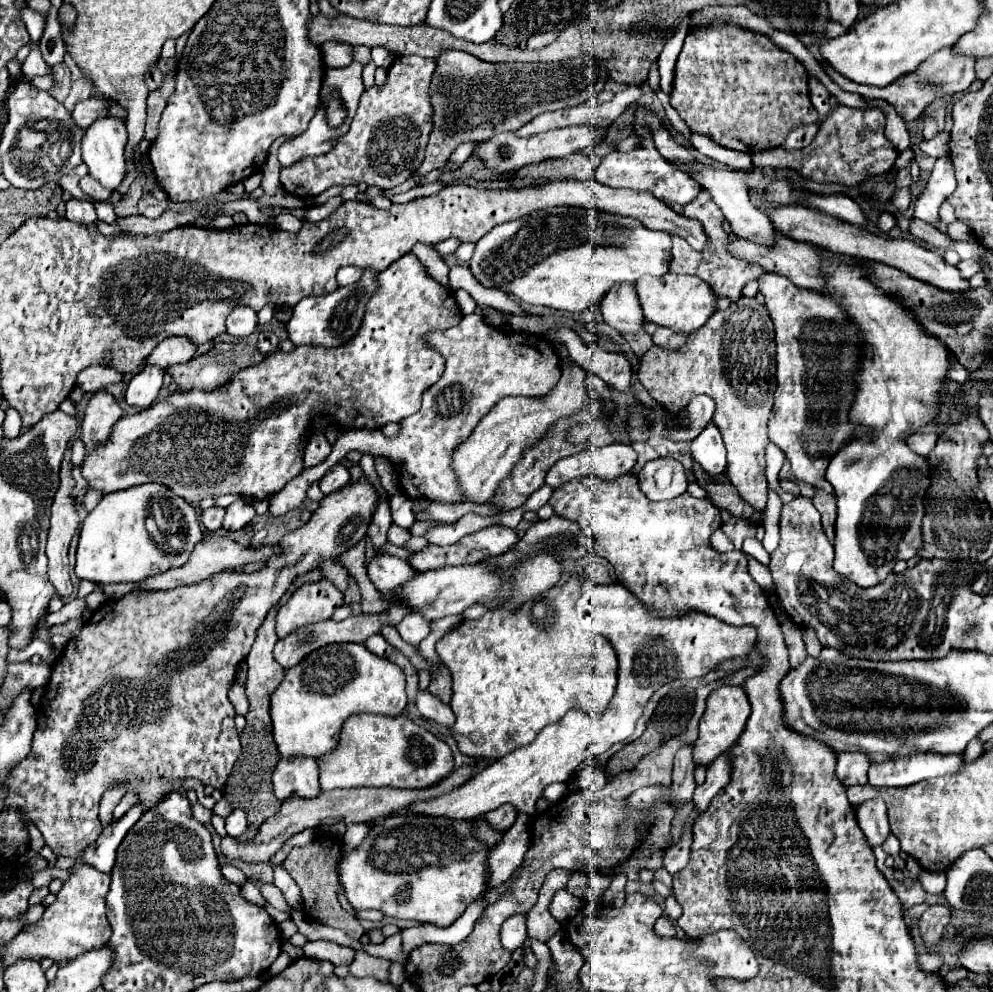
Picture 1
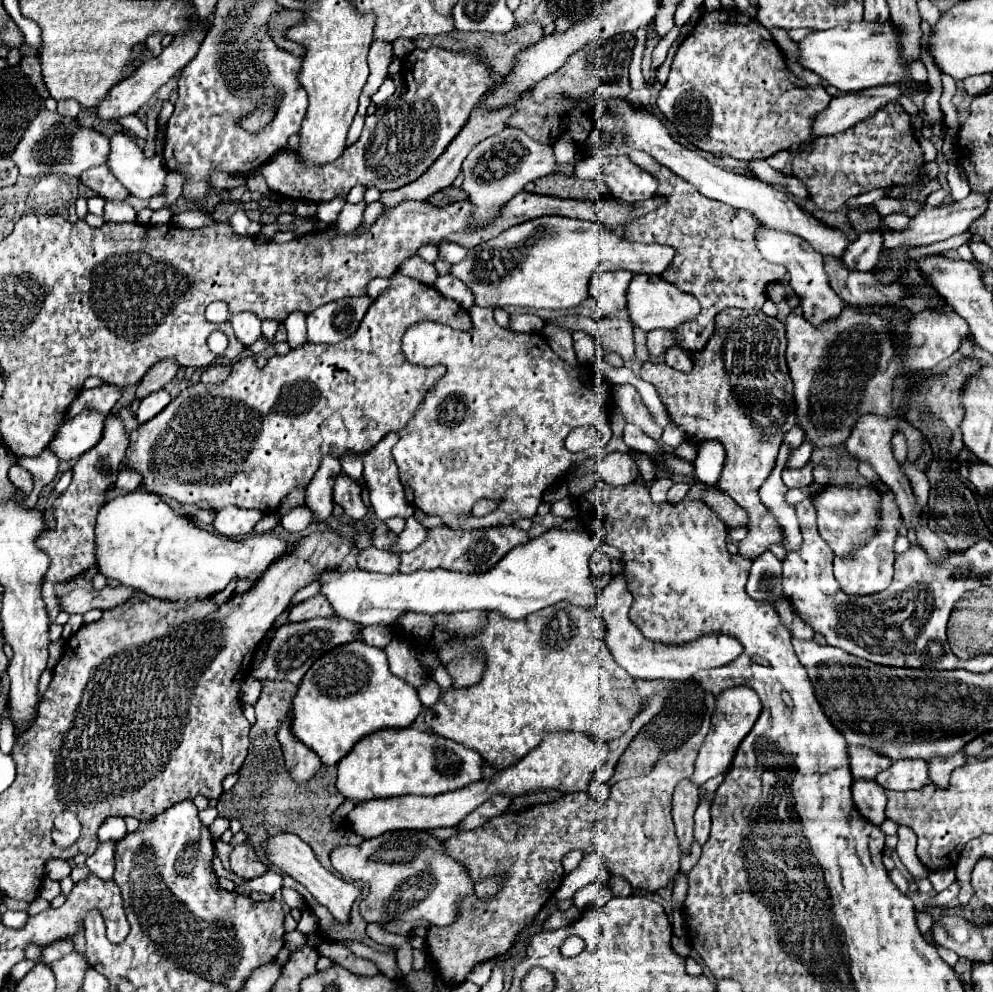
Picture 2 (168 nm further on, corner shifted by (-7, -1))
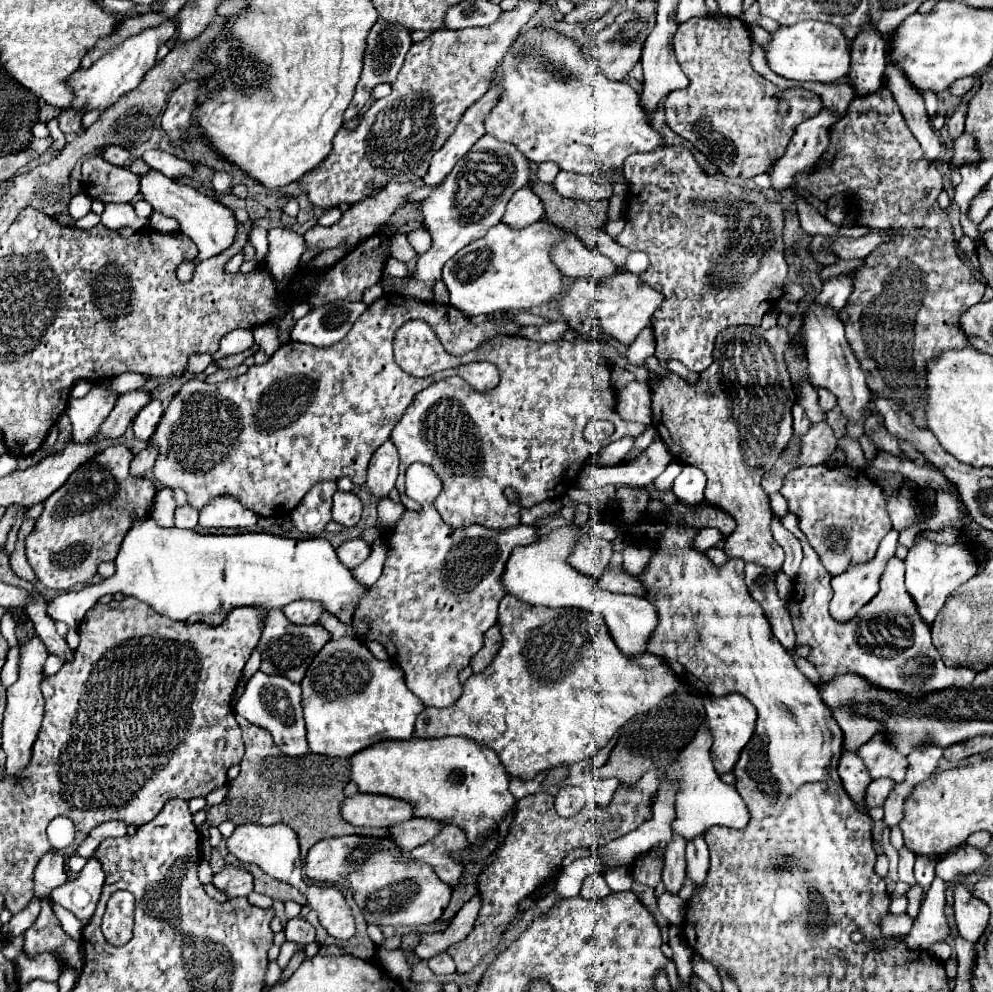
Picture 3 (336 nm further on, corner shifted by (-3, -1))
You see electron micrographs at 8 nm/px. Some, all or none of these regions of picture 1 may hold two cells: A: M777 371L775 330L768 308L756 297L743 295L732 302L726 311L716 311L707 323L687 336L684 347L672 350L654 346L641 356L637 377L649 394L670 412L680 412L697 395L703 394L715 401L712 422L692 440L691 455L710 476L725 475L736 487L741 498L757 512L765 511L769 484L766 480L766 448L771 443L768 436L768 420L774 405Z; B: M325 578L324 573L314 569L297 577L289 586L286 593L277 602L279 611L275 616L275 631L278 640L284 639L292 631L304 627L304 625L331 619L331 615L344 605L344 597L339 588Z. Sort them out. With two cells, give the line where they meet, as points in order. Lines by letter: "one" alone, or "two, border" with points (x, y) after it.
A: two, border (712, 421), (722, 437), (726, 450), (724, 474)
B: two, border (325, 580), (302, 584), (279, 610)

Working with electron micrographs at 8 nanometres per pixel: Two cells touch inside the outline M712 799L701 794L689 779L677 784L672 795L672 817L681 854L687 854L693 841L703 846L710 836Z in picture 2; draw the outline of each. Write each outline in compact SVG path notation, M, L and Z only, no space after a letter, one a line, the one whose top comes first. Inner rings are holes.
M689 779L677 784L672 795L672 817L681 854L687 854L694 841L694 815L701 797L700 787Z
M701 794L699 806L694 815L694 841L703 846L710 836L712 818L710 816L712 799Z

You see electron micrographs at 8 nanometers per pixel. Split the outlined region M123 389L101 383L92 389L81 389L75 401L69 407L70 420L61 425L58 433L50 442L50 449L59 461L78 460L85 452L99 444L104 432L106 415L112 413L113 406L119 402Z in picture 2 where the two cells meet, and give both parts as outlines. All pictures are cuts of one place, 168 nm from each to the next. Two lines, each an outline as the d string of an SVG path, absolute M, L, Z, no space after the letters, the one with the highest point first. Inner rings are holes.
M101 383L101 386L92 389L81 389L75 401L71 403L68 415L74 417L87 409L98 410L105 415L110 414L113 406L119 402L122 392L123 389L106 383Z
M93 409L83 410L77 416L70 417L50 442L51 451L59 461L78 460L99 444L103 437L105 419L105 414Z

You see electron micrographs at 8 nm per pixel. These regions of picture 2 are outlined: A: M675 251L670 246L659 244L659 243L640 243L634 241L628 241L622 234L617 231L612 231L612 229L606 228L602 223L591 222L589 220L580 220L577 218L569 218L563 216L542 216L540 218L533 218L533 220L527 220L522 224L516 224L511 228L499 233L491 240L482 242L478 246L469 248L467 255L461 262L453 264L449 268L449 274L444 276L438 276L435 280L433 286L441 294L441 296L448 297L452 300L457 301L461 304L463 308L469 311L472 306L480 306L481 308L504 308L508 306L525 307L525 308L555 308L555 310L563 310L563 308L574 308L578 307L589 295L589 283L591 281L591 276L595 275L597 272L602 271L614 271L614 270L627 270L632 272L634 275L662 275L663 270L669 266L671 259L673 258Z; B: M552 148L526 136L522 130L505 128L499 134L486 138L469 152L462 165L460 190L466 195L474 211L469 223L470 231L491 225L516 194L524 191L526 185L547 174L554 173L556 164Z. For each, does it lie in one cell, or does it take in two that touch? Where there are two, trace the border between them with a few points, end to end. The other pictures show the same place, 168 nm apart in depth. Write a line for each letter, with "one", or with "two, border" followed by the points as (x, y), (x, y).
A: two, border (448, 274), (459, 279), (470, 290), (473, 296), (473, 305)
B: one

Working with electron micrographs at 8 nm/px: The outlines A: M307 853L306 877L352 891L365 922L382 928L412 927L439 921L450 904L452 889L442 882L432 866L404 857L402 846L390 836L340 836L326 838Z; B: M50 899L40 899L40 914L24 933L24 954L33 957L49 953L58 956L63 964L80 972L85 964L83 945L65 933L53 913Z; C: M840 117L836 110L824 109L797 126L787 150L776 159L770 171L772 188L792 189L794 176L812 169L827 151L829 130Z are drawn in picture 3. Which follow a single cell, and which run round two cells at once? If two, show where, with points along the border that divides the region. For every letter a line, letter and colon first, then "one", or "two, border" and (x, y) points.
A: one
B: one
C: one

